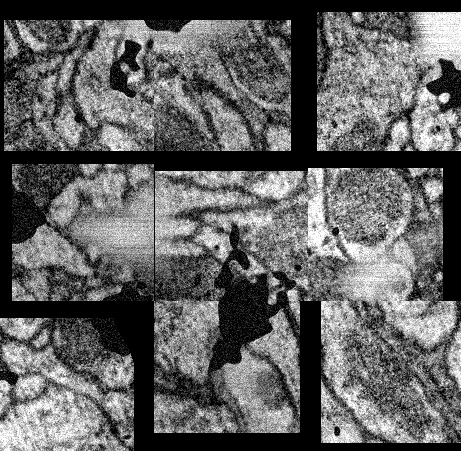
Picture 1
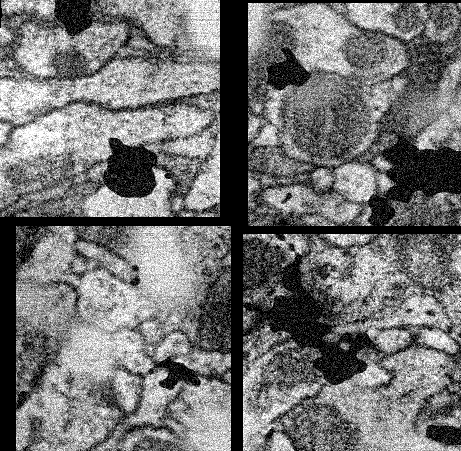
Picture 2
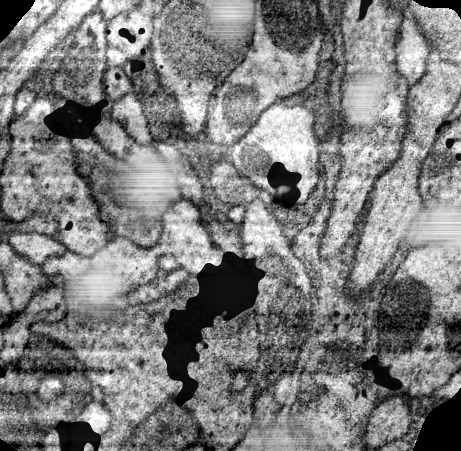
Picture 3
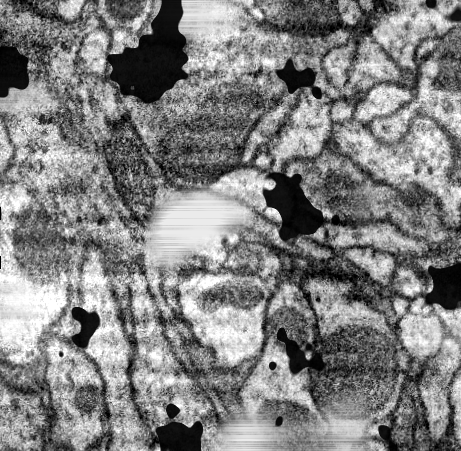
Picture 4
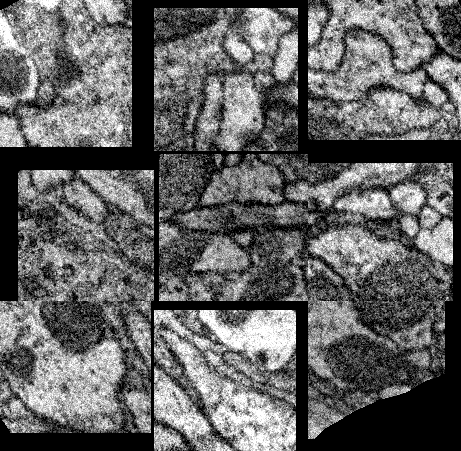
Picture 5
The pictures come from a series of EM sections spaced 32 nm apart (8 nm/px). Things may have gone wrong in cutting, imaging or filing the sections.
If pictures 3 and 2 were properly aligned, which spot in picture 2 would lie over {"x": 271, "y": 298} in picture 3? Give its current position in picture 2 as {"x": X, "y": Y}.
{"x": 287, "y": 388}

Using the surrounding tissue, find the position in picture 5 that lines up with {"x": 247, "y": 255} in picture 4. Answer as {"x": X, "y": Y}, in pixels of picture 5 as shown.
{"x": 264, "y": 246}

